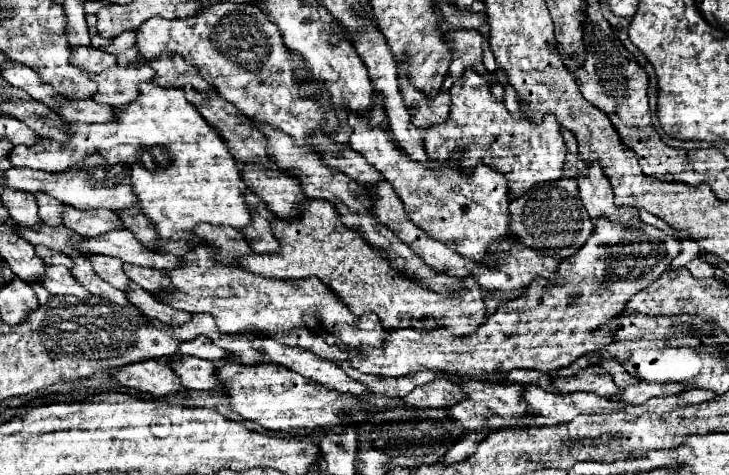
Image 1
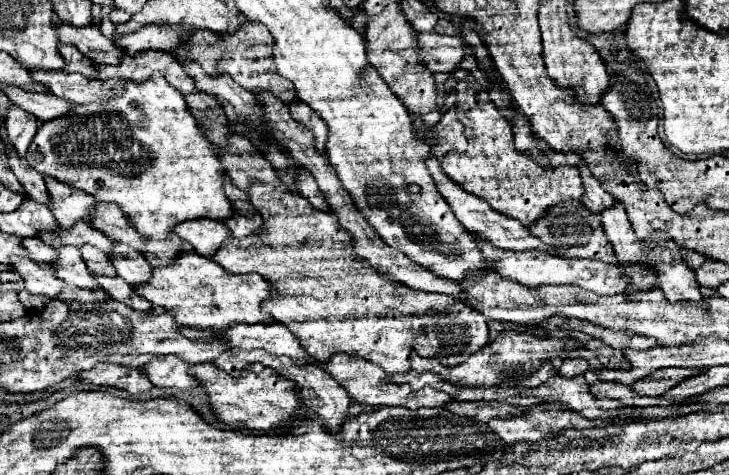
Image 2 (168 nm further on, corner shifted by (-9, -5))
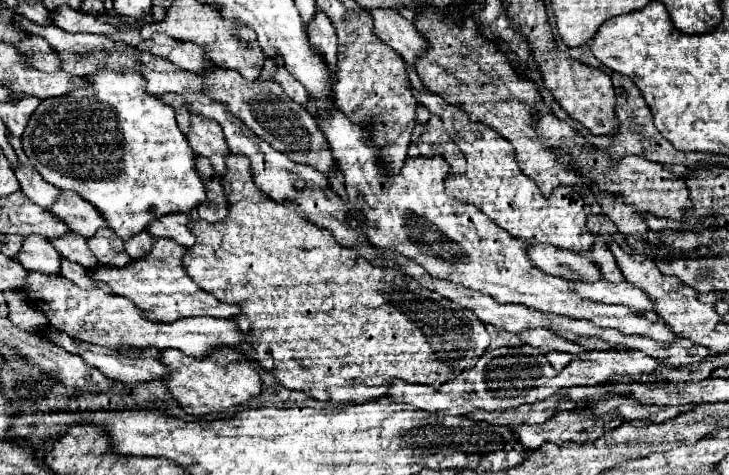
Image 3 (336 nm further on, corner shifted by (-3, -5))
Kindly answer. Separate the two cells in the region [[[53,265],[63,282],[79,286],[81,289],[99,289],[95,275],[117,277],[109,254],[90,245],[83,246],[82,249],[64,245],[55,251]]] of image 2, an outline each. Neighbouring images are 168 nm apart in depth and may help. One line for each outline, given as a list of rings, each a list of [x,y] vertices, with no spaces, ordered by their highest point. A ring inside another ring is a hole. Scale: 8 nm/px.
[[[63,246],[55,251],[55,261],[57,275],[67,284],[79,286],[81,289],[97,290],[95,275],[92,275],[87,264],[84,263],[80,249],[74,246]]]
[[[90,245],[83,246],[80,249],[84,263],[91,270],[92,275],[104,276],[108,278],[116,278],[117,272],[112,265],[109,254],[105,254],[103,250],[97,249]]]

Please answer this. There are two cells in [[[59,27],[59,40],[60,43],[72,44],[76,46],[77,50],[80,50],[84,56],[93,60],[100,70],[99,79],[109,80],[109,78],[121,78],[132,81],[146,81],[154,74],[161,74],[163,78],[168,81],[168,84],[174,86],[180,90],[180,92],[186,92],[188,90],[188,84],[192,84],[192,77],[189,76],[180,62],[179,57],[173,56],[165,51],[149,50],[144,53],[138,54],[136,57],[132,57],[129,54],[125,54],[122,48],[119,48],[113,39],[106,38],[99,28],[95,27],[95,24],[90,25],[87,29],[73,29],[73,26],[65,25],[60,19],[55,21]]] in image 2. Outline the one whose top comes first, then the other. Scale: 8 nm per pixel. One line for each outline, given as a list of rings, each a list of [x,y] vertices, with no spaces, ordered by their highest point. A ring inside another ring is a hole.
[[[57,19],[55,23],[59,27],[60,43],[76,46],[77,50],[92,59],[94,63],[117,65],[125,55],[124,50],[119,48],[113,39],[106,38],[95,24],[87,29],[73,29],[73,26],[65,25],[60,19]]]
[[[149,50],[132,57],[125,54],[117,65],[97,64],[100,70],[99,79],[121,78],[132,81],[146,81],[154,74],[161,74],[168,84],[186,92],[188,84],[192,84],[189,76],[180,62],[179,57],[165,51]]]

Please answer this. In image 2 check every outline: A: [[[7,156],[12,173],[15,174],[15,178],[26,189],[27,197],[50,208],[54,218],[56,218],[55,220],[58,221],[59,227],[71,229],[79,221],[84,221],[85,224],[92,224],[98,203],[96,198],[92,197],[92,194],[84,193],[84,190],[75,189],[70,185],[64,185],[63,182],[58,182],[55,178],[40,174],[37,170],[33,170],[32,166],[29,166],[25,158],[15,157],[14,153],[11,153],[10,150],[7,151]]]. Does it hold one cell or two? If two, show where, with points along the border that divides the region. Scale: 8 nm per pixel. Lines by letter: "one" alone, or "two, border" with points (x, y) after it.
A: two, border (45, 176), (45, 187), (51, 197), (50, 207)

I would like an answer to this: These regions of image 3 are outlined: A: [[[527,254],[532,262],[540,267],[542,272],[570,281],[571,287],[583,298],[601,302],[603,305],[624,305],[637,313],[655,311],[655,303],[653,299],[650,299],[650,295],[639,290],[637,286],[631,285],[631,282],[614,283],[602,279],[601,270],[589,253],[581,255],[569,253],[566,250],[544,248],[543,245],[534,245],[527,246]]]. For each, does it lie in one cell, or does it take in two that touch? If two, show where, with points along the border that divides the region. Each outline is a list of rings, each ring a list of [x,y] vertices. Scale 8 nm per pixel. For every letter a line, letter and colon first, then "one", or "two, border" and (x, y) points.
A: two, border (601, 279), (591, 282), (575, 280), (570, 282)

